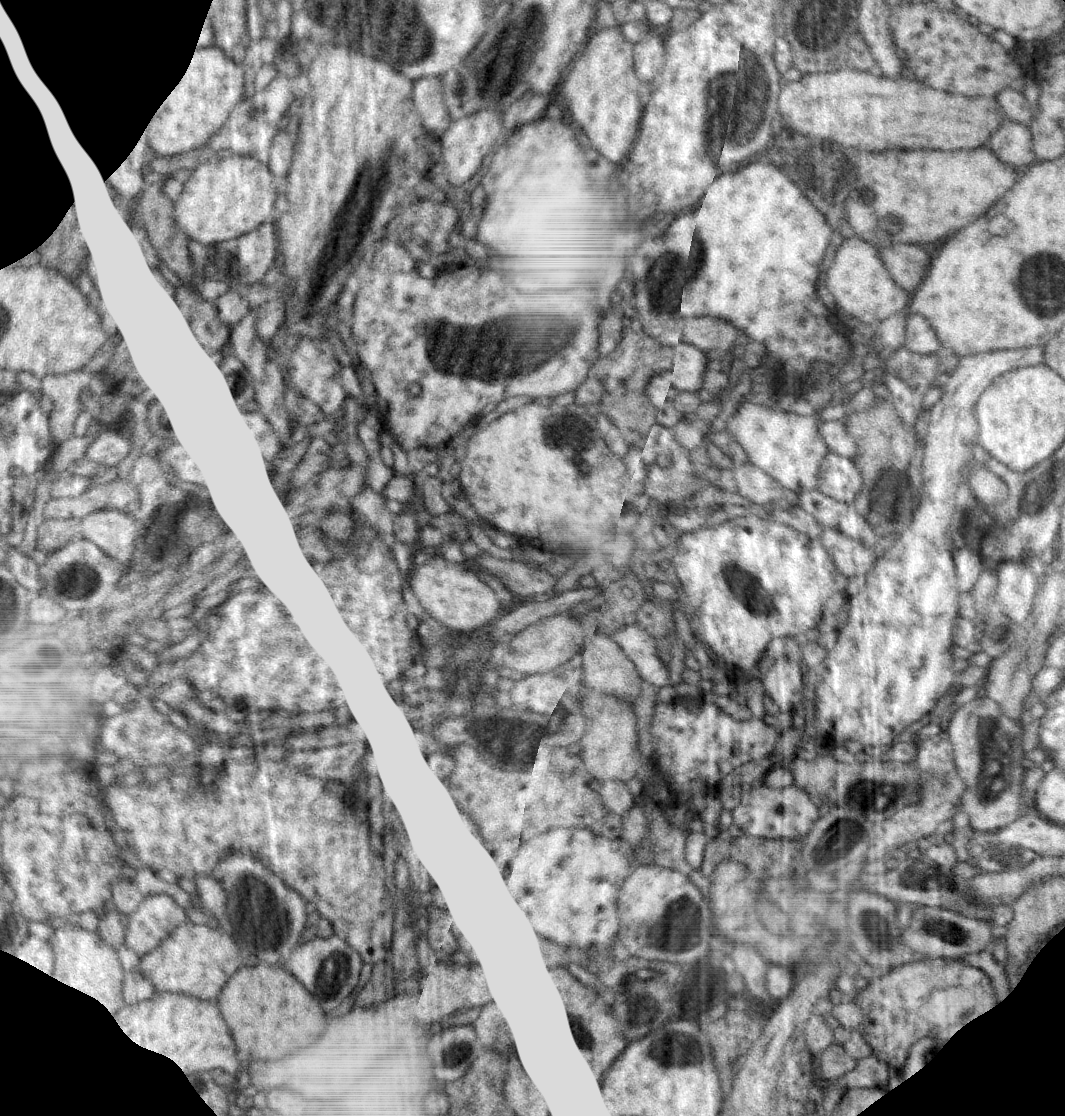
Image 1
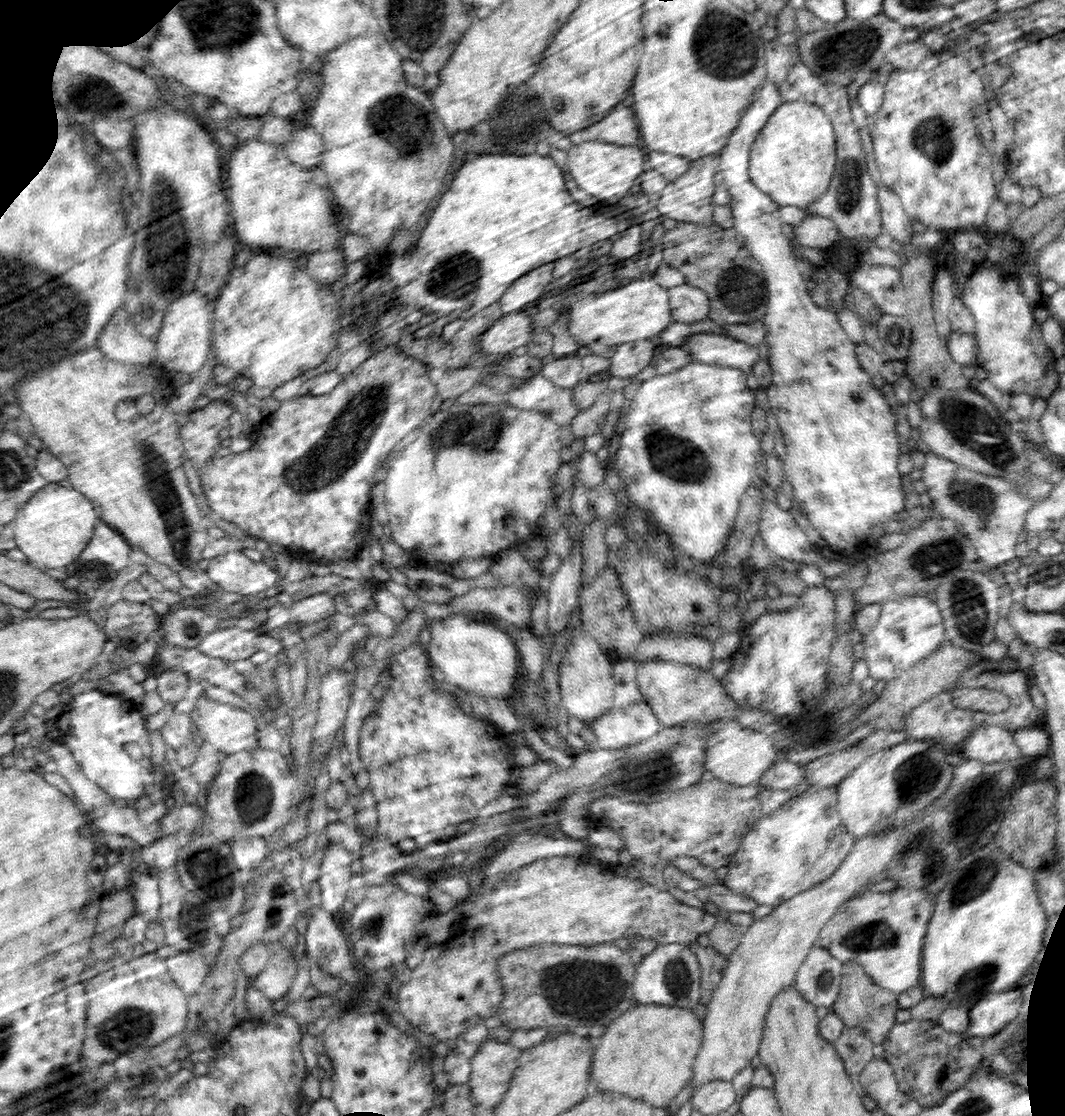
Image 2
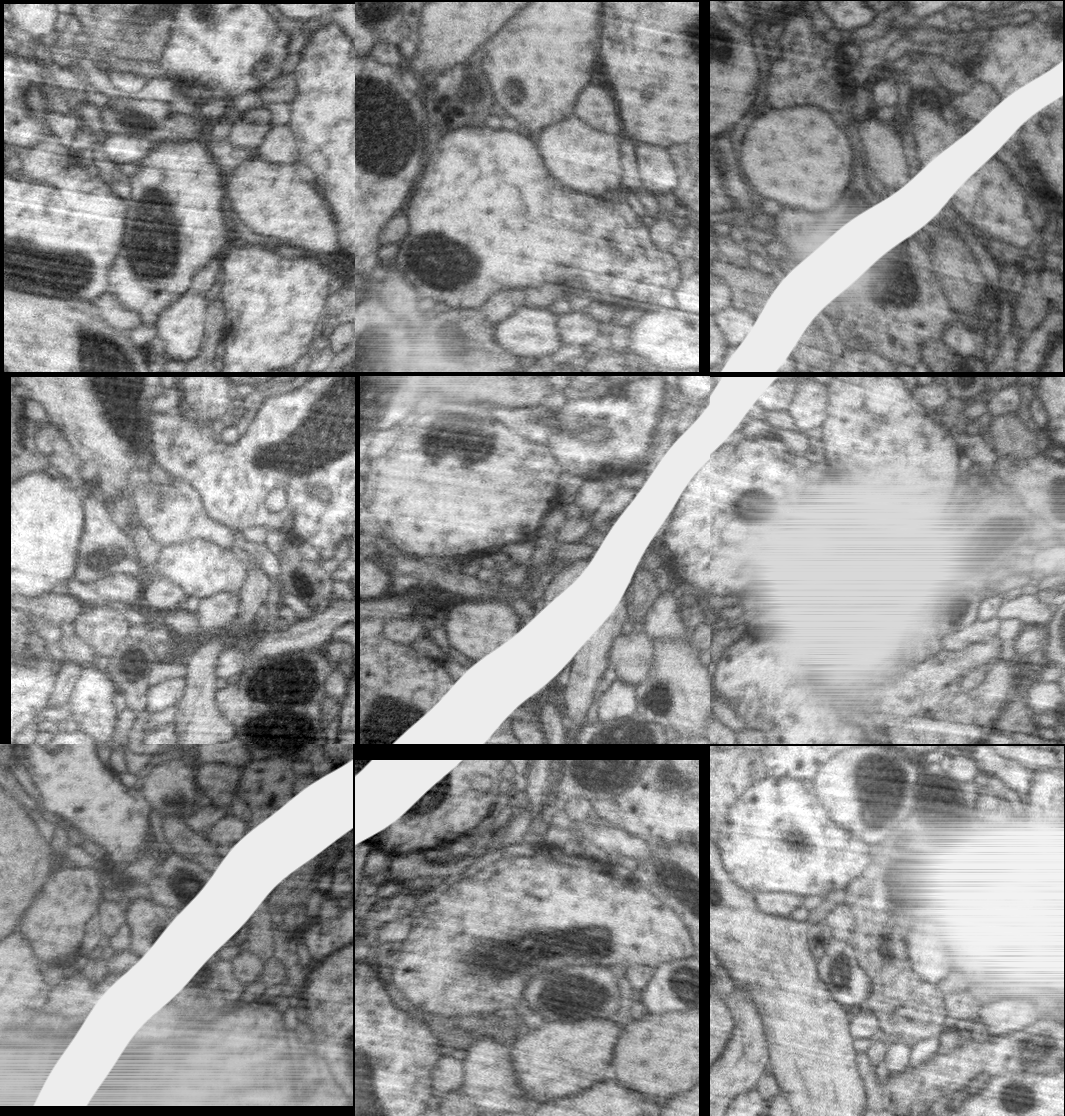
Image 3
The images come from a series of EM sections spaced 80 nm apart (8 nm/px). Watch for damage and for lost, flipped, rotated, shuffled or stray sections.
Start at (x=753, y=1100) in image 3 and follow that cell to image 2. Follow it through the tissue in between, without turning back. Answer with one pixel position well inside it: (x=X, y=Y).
(x=712, y=1099)

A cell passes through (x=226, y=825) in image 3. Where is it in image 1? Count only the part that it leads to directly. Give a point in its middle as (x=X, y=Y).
(x=41, y=610)

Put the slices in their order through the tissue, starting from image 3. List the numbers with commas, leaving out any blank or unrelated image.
3, 1, 2

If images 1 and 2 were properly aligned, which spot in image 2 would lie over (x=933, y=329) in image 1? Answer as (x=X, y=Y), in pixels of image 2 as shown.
(x=681, y=153)

